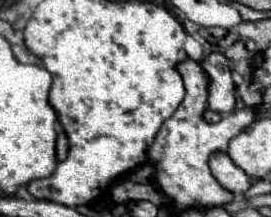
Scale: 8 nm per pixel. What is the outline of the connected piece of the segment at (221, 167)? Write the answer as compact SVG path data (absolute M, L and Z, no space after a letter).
M214 154L210 158L210 170L218 184L234 196L242 196L250 188L250 178L238 166L234 166L228 154Z

